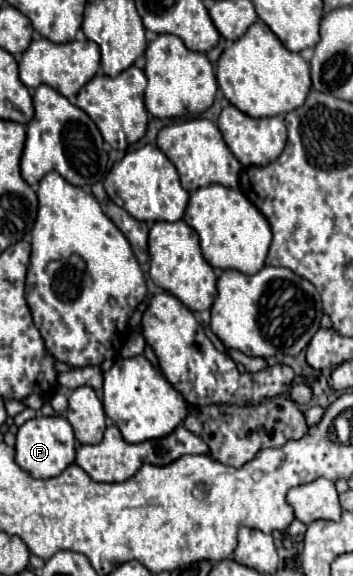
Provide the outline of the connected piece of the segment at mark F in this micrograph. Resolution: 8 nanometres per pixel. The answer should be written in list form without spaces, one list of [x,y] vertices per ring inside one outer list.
[[[38,416],[18,428],[16,434],[16,464],[32,478],[54,478],[74,462],[76,438],[72,426],[62,416]]]

